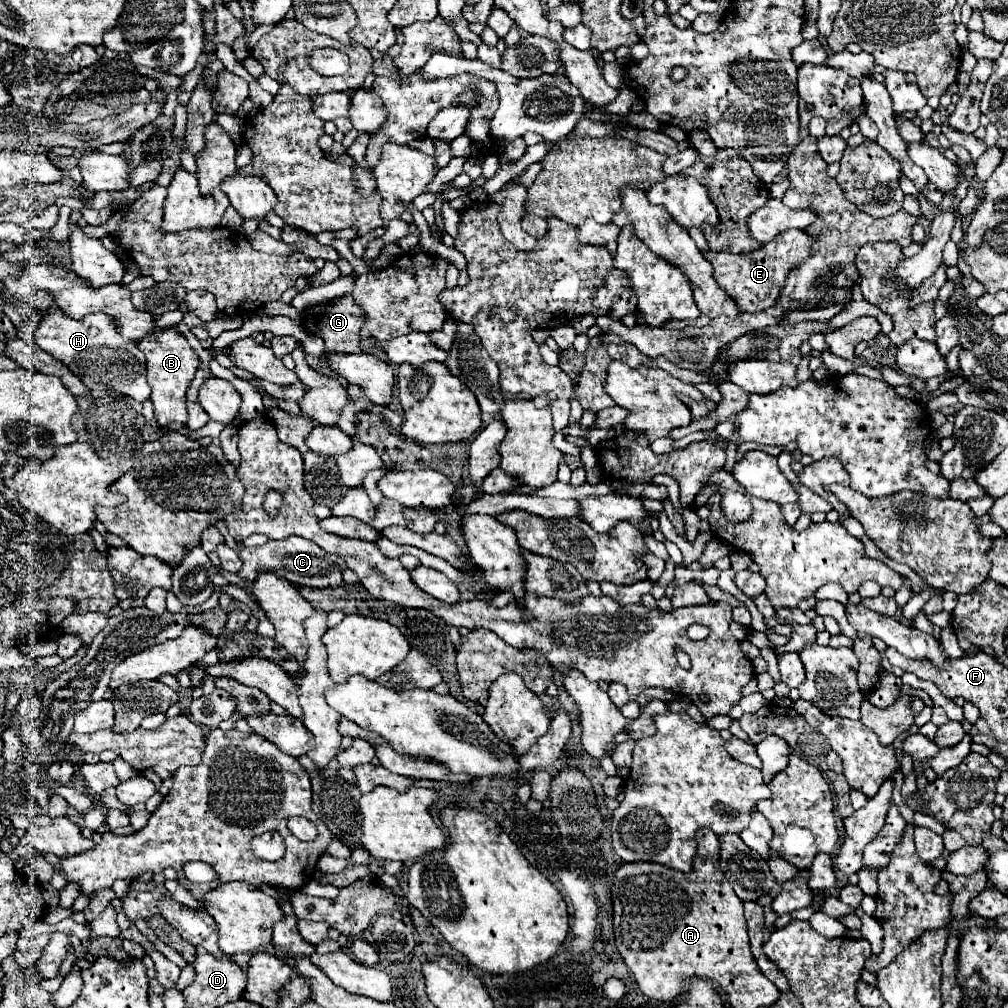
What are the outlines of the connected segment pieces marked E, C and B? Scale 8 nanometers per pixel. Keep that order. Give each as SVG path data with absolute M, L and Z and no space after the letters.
M786 230L764 244L760 250L748 254L726 254L710 250L706 252L706 258L714 266L714 280L718 280L718 286L730 294L738 310L760 312L772 308L778 302L790 270L794 270L794 266L800 266L812 254L816 240L816 236L810 236L804 230Z
M290 536L286 540L270 540L266 542L264 546L258 546L256 550L248 550L246 546L242 546L244 550L244 568L240 572L242 578L254 582L254 578L262 572L274 572L274 574L280 574L282 578L286 578L288 582L292 582L294 586L312 586L312 588L326 588L326 586L340 586L342 584L342 572L346 570L346 564L342 562L342 558L334 556L334 554L328 554L326 550L318 548L318 544L306 540L306 538L300 538L300 536Z
M168 328L162 330L150 338L144 338L138 342L138 348L146 354L146 368L148 368L148 384L152 388L150 400L154 404L156 420L162 428L166 428L170 422L182 422L186 424L188 412L186 412L186 390L190 382L194 380L196 368L200 364L196 352L188 346L186 338L176 330Z

